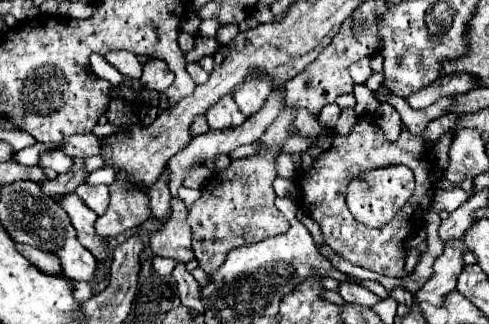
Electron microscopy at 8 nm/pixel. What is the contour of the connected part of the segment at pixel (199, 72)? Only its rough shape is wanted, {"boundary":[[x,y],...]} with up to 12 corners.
{"boundary":[[199,62],[187,66],[187,72],[197,84],[207,82],[209,74]]}

